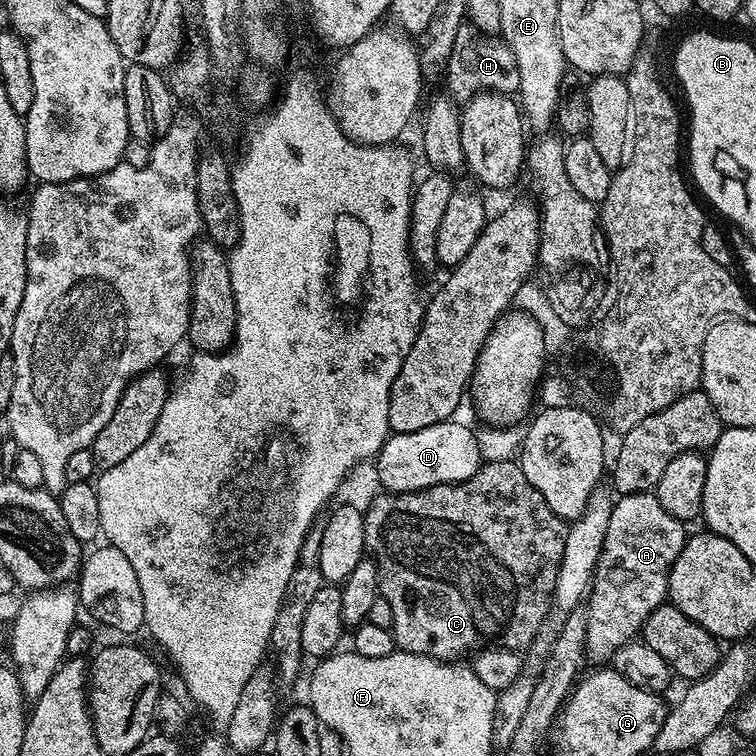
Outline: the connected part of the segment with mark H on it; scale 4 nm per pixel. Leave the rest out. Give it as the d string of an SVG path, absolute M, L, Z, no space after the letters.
M471 22L461 24L454 40L453 52L446 63L447 70L448 89L446 92L456 102L473 100L479 92L516 94L519 90L519 74L515 56L507 41L480 31Z

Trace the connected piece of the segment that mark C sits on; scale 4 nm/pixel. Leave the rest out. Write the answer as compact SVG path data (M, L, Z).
M515 459L511 460L489 460L481 466L469 480L457 480L451 484L431 484L429 488L419 490L388 490L383 494L379 494L373 498L373 504L364 512L364 547L367 555L376 564L376 583L378 585L379 595L386 598L386 602L390 602L390 610L394 610L394 622L391 626L391 634L396 639L396 647L401 652L413 652L419 656L433 656L435 660L451 661L453 658L464 658L469 654L475 653L477 650L483 650L489 646L499 646L502 648L511 648L513 650L524 650L529 646L535 645L536 635L540 632L540 627L544 624L544 619L550 616L552 605L552 592L555 590L555 580L558 578L559 566L563 558L564 536L566 531L566 522L558 514L554 514L554 510L550 510L550 506L546 502L546 498L542 498L542 494L538 494L538 490L534 490L534 486L530 486L530 482L526 482L526 474L522 474L519 463Z

